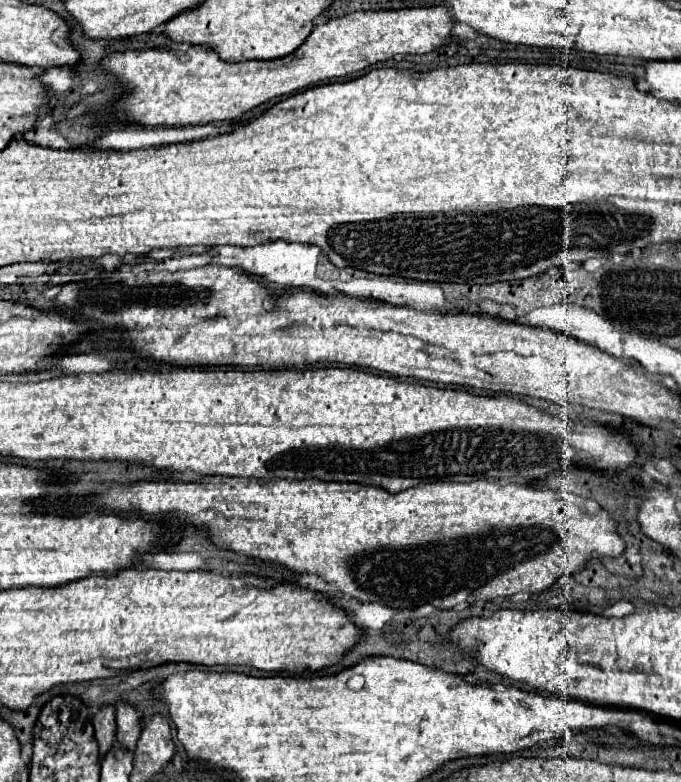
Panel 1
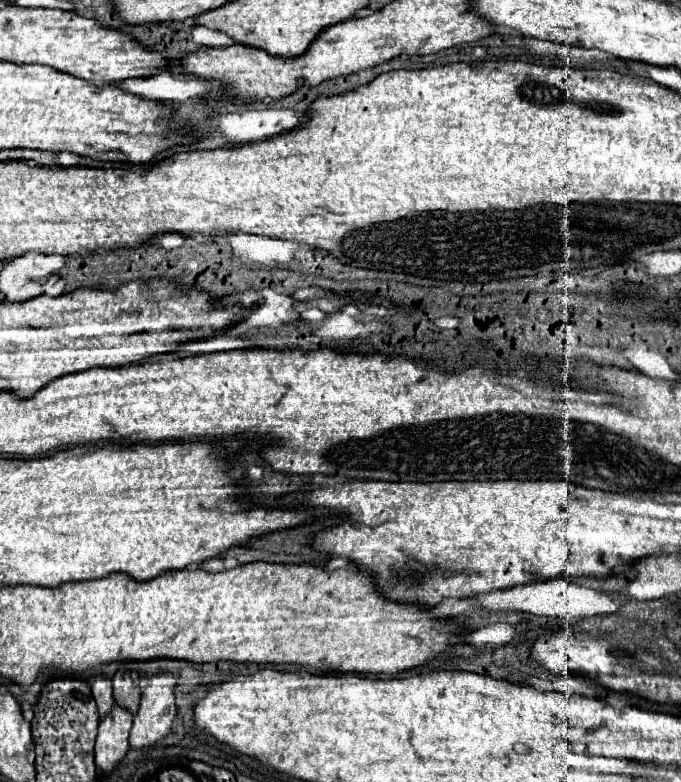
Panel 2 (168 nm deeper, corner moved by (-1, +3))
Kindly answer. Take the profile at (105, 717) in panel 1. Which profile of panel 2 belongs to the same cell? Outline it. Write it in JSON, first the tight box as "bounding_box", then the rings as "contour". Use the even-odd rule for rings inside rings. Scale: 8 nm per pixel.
{"bounding_box":[92,676,114,716],"contour":[[[96,676],[94,682],[92,682],[92,694],[94,694],[94,700],[98,704],[100,716],[108,714],[108,710],[112,710],[112,706],[114,706],[112,680],[106,678],[106,676]]]}

